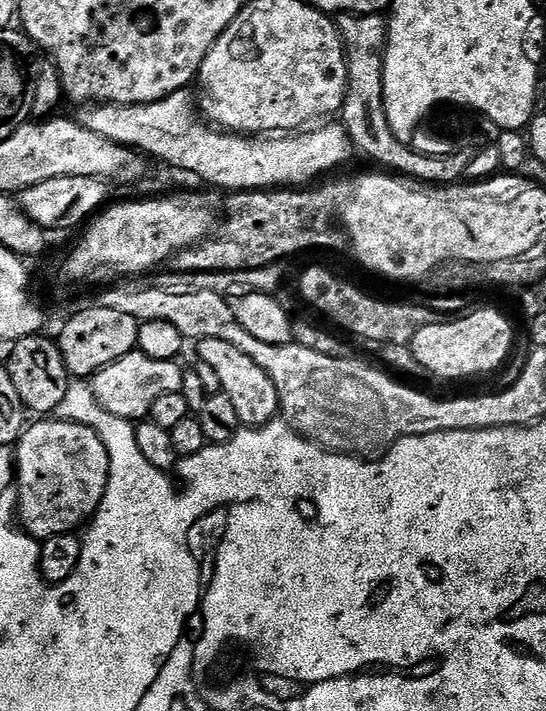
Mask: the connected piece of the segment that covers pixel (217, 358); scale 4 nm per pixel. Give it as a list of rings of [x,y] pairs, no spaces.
[[[201,340],[195,345],[199,363],[211,366],[218,373],[220,391],[230,398],[236,407],[241,425],[261,429],[265,424],[271,424],[280,412],[280,395],[266,370],[250,358],[250,354],[242,354],[238,346],[230,346],[230,342],[221,340]]]

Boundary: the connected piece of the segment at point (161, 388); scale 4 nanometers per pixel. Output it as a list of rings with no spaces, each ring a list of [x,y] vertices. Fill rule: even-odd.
[[[134,350],[110,362],[110,366],[106,366],[91,377],[92,392],[96,395],[96,401],[110,414],[123,420],[140,422],[151,417],[152,407],[154,402],[158,402],[158,398],[180,391],[185,369],[179,368],[178,364],[175,359],[159,360],[148,357],[142,351]]]

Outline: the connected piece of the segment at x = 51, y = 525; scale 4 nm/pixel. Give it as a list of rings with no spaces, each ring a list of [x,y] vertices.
[[[40,418],[37,424],[29,423],[24,429],[23,436],[20,437],[14,448],[16,458],[16,479],[18,492],[20,488],[20,504],[18,500],[18,520],[22,525],[23,531],[29,536],[35,536],[37,541],[43,542],[49,540],[52,536],[58,534],[66,534],[67,532],[76,532],[79,524],[91,521],[96,512],[100,508],[102,498],[106,494],[106,486],[108,485],[108,455],[106,454],[106,446],[102,446],[102,438],[98,438],[98,434],[94,434],[92,428],[88,428],[84,424],[76,424],[73,420],[63,418]]]

